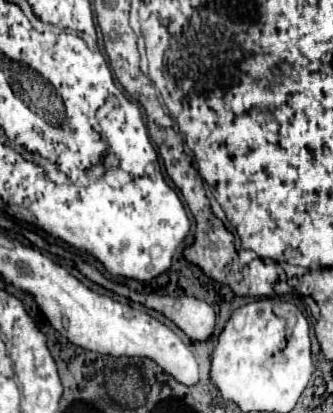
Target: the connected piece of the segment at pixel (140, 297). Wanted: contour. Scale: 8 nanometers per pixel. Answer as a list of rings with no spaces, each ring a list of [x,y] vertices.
[[[127,289],[133,301],[163,313],[193,341],[205,341],[215,329],[215,311],[195,297],[159,297],[153,293],[137,293]]]

